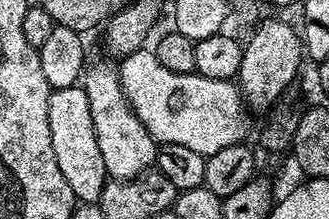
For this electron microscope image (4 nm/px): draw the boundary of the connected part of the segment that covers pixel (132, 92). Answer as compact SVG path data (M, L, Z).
M139 50L119 61L122 90L130 106L142 118L142 126L160 144L190 146L206 158L225 146L245 139L248 124L244 121L246 105L239 87L230 80L211 80L195 74L174 74L158 62L155 51Z

